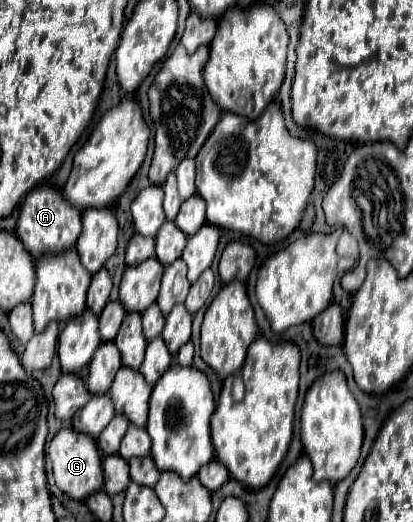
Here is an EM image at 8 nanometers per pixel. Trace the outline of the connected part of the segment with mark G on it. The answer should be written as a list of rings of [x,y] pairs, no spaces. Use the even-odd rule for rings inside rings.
[[[64,428],[50,442],[48,456],[50,456],[50,462],[52,462],[56,486],[68,498],[78,500],[78,502],[84,502],[86,496],[90,496],[90,492],[102,490],[102,484],[104,484],[104,476],[102,476],[102,456],[98,452],[96,442],[90,436],[80,434],[76,430],[72,430],[72,428]]]

